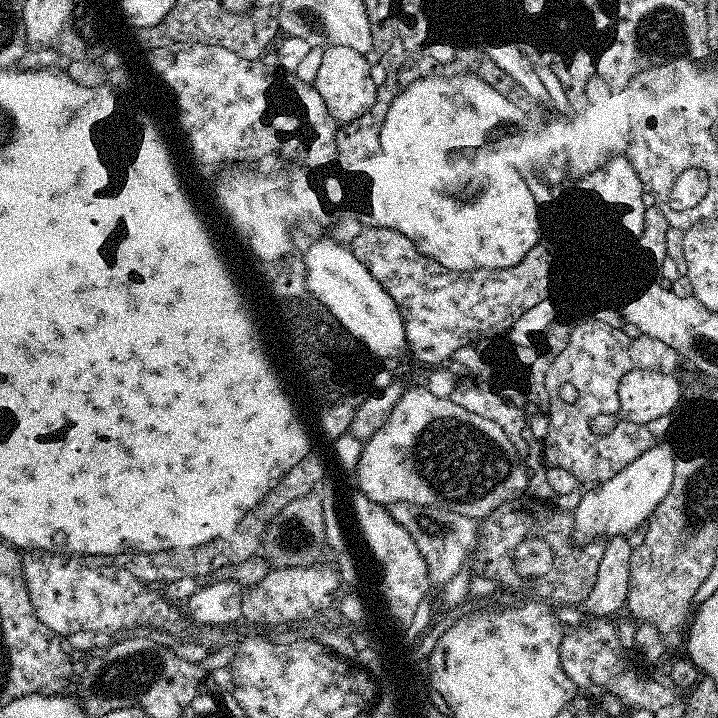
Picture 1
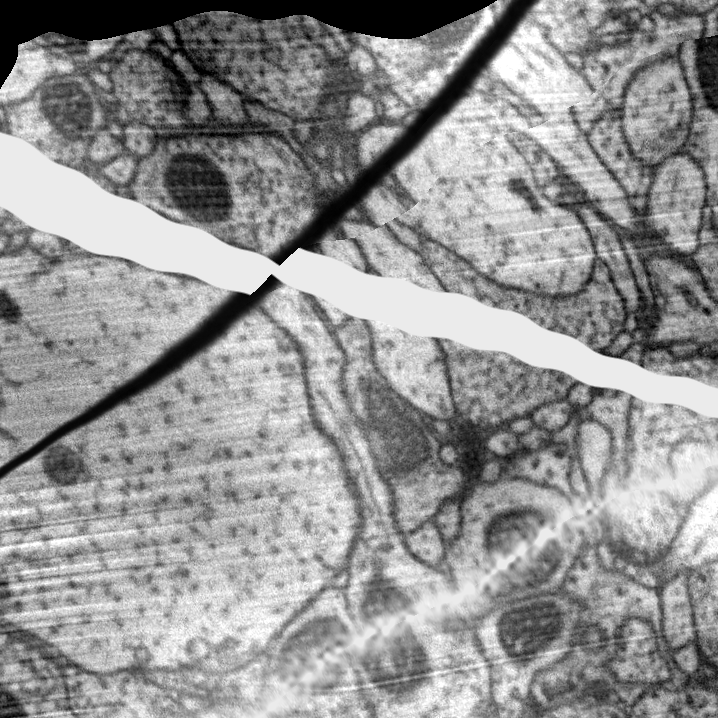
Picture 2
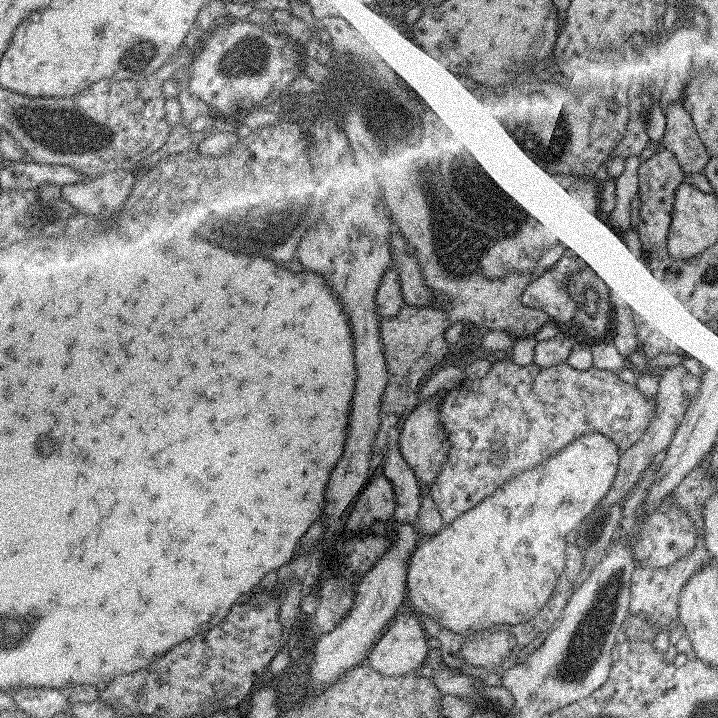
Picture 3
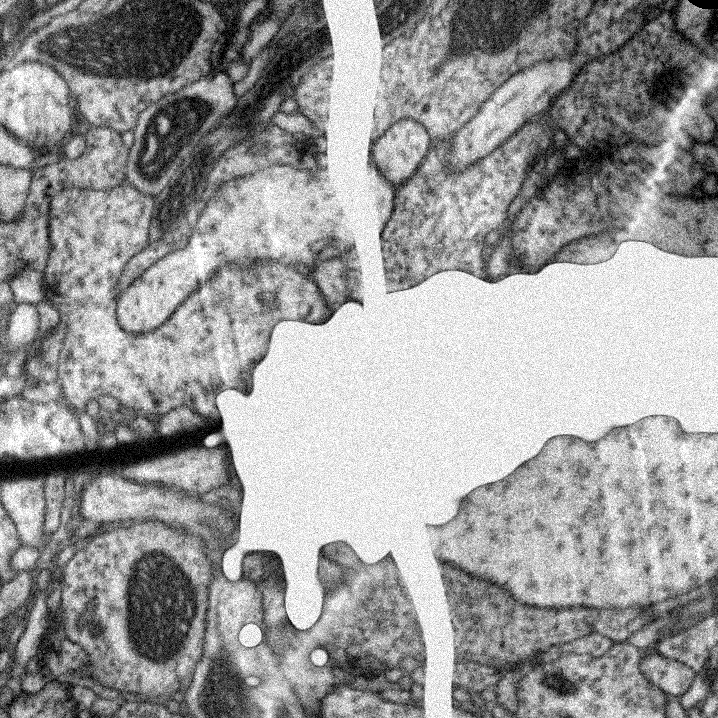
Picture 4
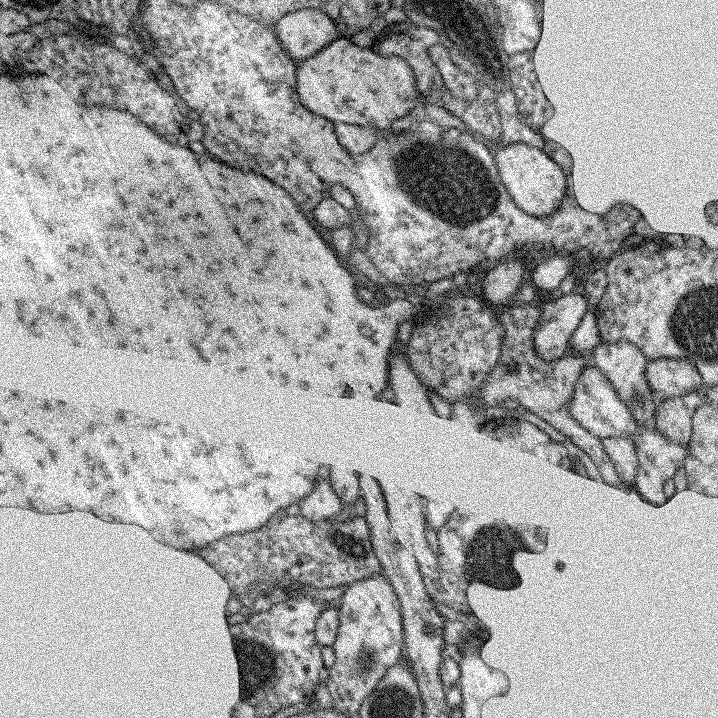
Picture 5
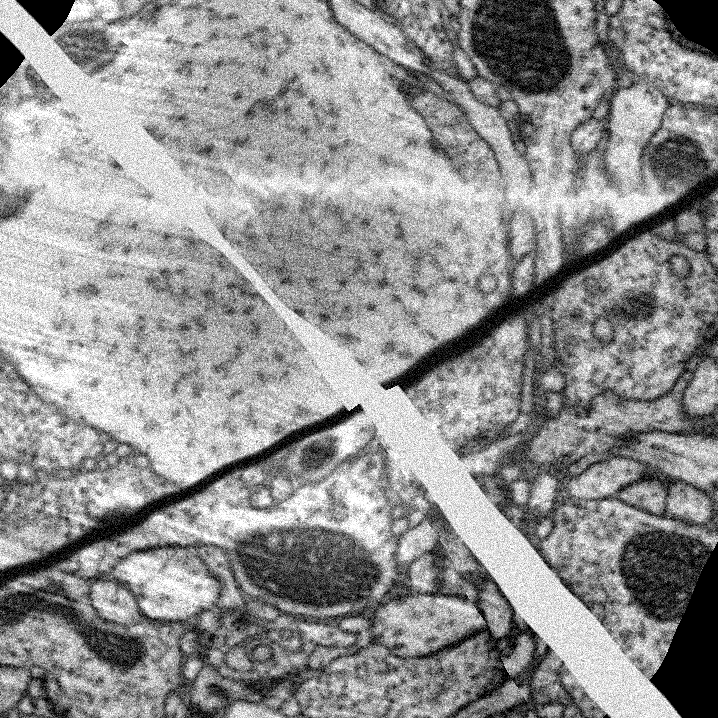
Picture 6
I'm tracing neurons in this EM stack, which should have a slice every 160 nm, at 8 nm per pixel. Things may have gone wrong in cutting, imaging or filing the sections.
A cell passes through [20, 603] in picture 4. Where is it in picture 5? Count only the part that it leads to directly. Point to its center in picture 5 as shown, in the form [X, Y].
[541, 387]

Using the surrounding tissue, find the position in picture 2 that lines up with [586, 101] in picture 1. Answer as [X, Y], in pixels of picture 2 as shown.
[581, 144]

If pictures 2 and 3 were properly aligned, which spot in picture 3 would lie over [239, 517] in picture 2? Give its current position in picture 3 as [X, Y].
[207, 368]

